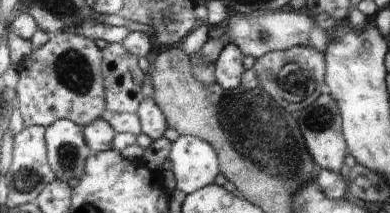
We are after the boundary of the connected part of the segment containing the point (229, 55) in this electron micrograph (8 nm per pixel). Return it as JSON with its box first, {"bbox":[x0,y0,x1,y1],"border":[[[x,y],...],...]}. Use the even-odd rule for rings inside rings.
{"bbox":[215,44,244,90],"border":[[[227,44],[215,62],[215,83],[226,90],[239,87],[244,73],[243,58],[243,53],[235,44]]]}

